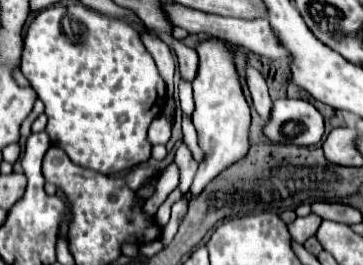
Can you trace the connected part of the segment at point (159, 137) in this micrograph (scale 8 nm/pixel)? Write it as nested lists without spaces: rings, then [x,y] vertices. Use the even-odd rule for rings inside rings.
[[[158,114],[152,124],[150,124],[150,132],[148,132],[148,138],[152,144],[166,144],[168,138],[170,138],[170,130],[172,130],[172,124],[166,122],[168,118],[164,114]]]

